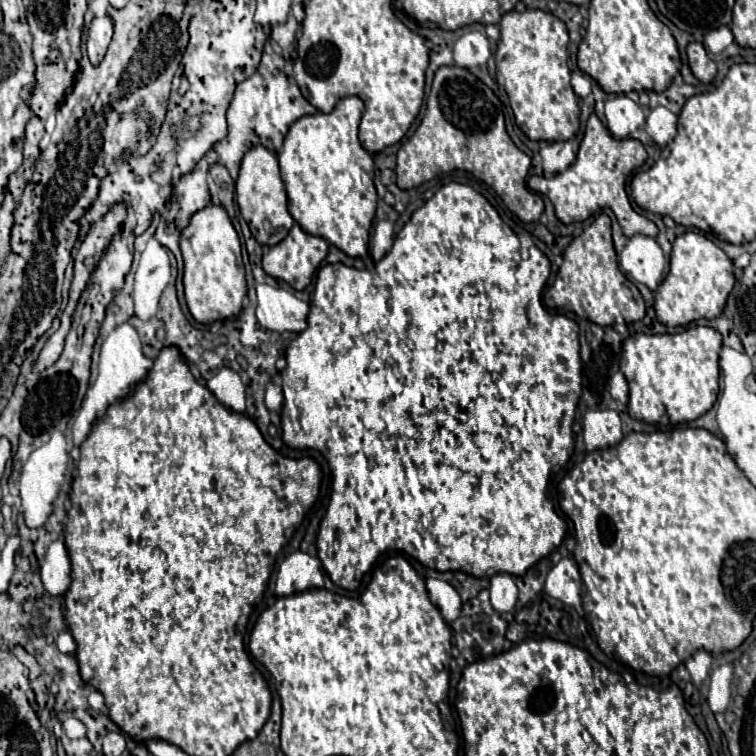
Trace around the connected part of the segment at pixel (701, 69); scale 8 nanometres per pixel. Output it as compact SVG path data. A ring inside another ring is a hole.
M692 42L688 46L688 62L690 62L690 70L692 74L704 82L704 84L710 84L716 76L716 64L714 60L708 56L706 48L700 44L700 42Z

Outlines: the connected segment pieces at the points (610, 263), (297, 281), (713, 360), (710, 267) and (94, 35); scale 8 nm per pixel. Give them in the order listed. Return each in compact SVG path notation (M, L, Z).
M598 214L596 220L564 250L564 262L553 285L544 291L543 303L550 310L571 310L580 318L600 326L628 324L644 318L646 308L642 294L618 268L610 234L610 218L606 214Z
M294 224L292 230L288 232L288 236L264 254L262 266L268 276L288 282L294 290L304 290L312 282L312 276L318 270L320 262L326 258L326 254L328 254L328 242L324 238L306 234L298 224Z
M694 326L680 334L636 334L622 346L620 370L630 384L628 412L652 426L684 424L706 414L718 398L718 354L722 336L710 326Z
M686 232L672 244L670 272L654 292L656 318L670 328L686 326L700 318L716 318L722 314L728 294L734 288L734 266L732 260L704 234Z
M100 16L92 20L88 40L86 40L86 50L92 66L98 66L102 62L112 40L112 30L114 30L114 24L108 16Z

